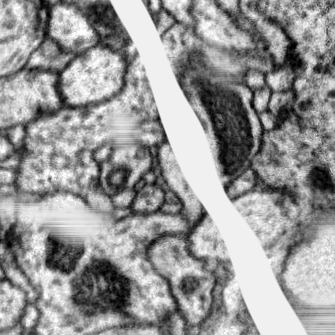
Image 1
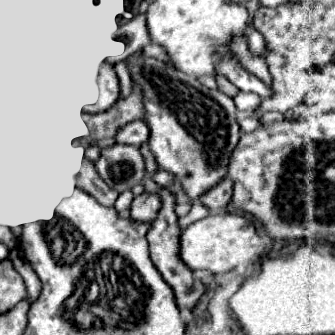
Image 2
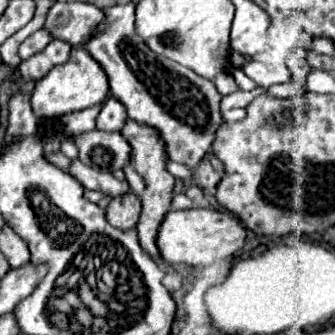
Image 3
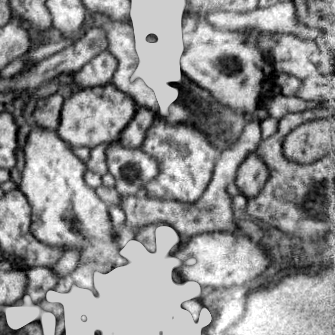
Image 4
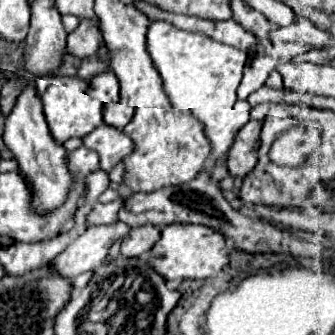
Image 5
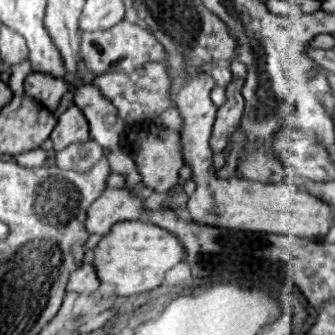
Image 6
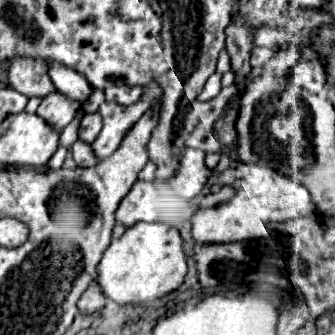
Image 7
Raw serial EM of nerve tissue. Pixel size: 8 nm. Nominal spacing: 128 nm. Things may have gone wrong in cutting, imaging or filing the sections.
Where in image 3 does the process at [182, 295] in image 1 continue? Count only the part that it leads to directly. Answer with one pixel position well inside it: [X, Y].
[146, 174]

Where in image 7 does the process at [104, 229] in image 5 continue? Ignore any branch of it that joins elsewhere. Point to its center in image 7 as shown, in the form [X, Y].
[144, 203]

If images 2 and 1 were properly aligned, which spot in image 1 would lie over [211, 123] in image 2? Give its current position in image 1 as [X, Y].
[232, 104]

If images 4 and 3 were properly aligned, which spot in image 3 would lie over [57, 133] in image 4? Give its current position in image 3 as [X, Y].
[24, 108]

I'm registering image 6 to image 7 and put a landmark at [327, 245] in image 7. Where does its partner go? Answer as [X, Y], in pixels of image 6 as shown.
[320, 256]

